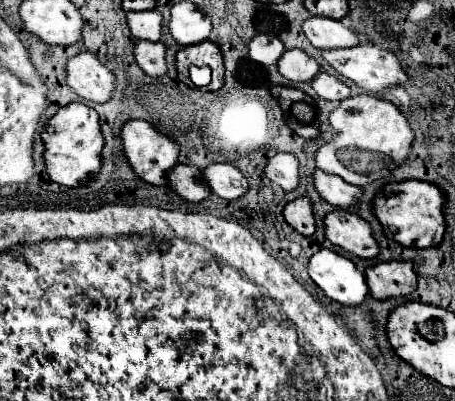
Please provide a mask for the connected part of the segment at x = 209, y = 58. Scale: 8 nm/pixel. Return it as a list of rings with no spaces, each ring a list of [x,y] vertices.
[[[203,41],[203,43],[197,43],[197,45],[189,45],[189,47],[181,47],[175,55],[175,67],[177,67],[177,75],[179,79],[193,87],[191,79],[189,79],[189,65],[207,65],[211,67],[211,83],[207,87],[203,87],[205,91],[217,91],[223,87],[223,57],[221,57],[221,49],[219,45],[211,43],[211,41]]]

